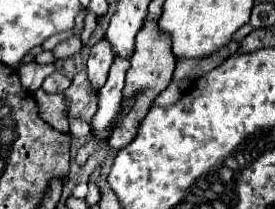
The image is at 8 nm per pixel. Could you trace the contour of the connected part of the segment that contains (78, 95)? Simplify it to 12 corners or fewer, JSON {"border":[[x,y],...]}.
{"border":[[79,71],[65,91],[69,117],[91,121],[97,93],[87,87],[87,73]]}

